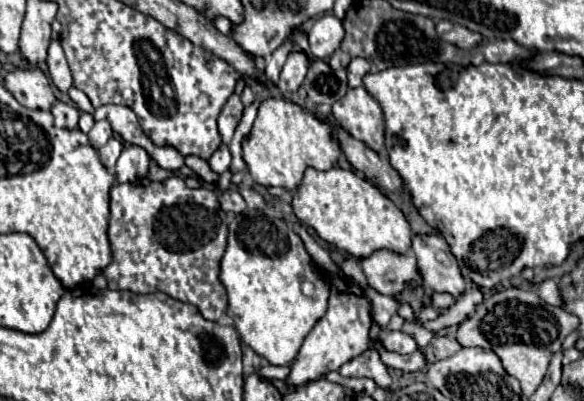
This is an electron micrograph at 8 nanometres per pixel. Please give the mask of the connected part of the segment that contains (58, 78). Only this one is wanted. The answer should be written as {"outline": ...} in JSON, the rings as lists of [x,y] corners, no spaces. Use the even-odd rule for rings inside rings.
{"outline":[[[52,41],[50,47],[48,47],[48,73],[50,73],[50,79],[52,83],[64,93],[72,87],[72,75],[70,75],[70,67],[66,63],[66,57],[64,57],[64,51],[60,47],[58,41]]]}

